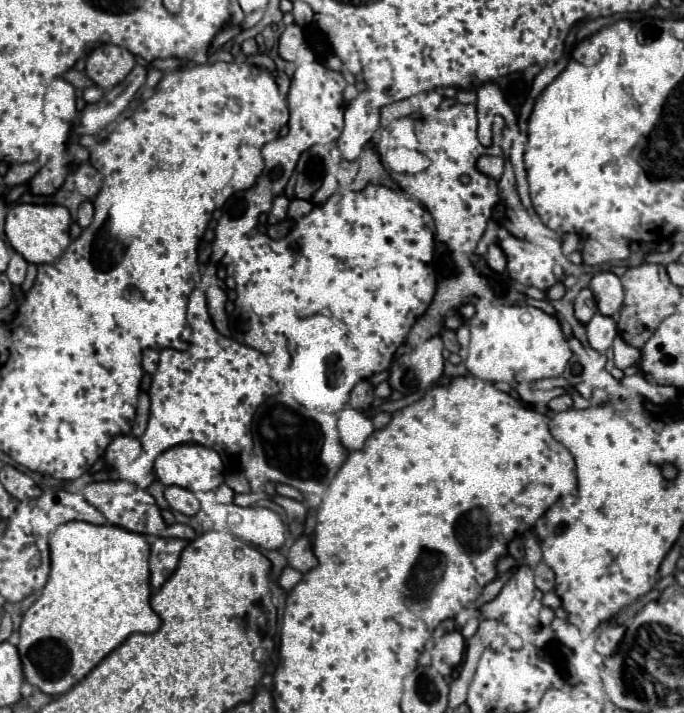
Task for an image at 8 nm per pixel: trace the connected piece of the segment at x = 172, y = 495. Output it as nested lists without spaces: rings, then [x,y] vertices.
[[[170,485],[164,489],[164,497],[168,501],[168,505],[174,509],[174,511],[180,511],[184,515],[196,515],[198,509],[200,509],[200,503],[198,499],[194,497],[194,493],[190,493],[188,489],[184,487],[178,487],[178,485]]]

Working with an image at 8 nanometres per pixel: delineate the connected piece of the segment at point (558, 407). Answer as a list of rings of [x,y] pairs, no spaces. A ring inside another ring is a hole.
[[[566,393],[566,395],[562,395],[562,397],[556,397],[556,399],[552,399],[552,401],[548,403],[548,407],[550,407],[554,413],[566,411],[566,409],[572,407],[572,395]]]

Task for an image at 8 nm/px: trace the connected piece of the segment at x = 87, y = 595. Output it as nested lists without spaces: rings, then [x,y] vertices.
[[[68,521],[50,535],[50,577],[40,599],[24,613],[20,625],[20,659],[26,681],[48,695],[66,693],[84,679],[110,651],[114,651],[132,633],[154,633],[160,617],[150,607],[150,545],[146,535],[118,525],[92,525],[86,521]]]

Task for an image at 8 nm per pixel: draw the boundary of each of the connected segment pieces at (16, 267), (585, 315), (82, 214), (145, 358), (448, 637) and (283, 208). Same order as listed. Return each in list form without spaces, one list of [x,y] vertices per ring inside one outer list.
[[[12,251],[12,259],[10,259],[10,265],[8,265],[8,269],[6,269],[8,279],[10,279],[14,285],[22,285],[24,277],[26,277],[26,267],[28,267],[28,261],[26,261],[20,253]]]
[[[582,289],[576,297],[576,303],[574,303],[574,313],[576,313],[576,319],[582,321],[582,323],[588,323],[590,317],[598,311],[598,305],[594,301],[594,295],[590,289]]]
[[[84,201],[78,211],[78,225],[82,229],[86,229],[92,223],[92,217],[94,217],[94,205],[92,205],[92,201]]]
[[[144,349],[142,351],[142,367],[144,367],[144,371],[152,375],[156,365],[158,365],[158,351],[156,349]]]
[[[460,631],[446,633],[436,641],[436,647],[432,649],[432,667],[438,669],[442,675],[450,675],[464,657],[464,637]]]
[[[278,195],[274,199],[274,205],[272,205],[272,211],[270,211],[270,223],[278,223],[278,221],[284,221],[286,219],[286,211],[288,211],[288,203],[290,199],[286,195]]]

